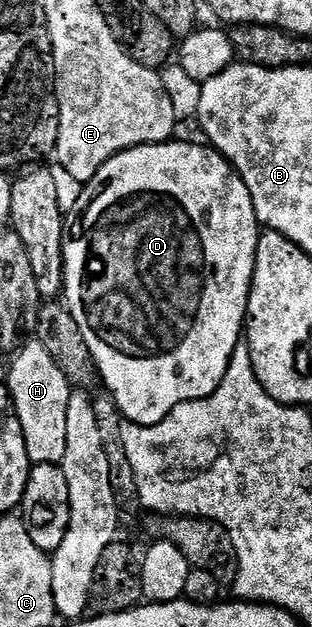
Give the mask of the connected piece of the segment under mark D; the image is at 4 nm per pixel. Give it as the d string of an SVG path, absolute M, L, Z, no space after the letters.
M177 139L138 144L110 158L82 187L77 200L72 201L70 208L73 209L70 212L68 209L64 217L65 233L61 243L65 259L64 303L75 322L79 322L79 330L83 330L83 338L87 342L87 350L97 369L100 383L109 387L106 388L108 395L121 409L122 417L134 424L157 424L182 400L200 400L216 389L225 377L234 349L242 339L245 314L249 310L249 291L253 285L259 225L253 199L243 178L216 148L204 143L184 144Z

